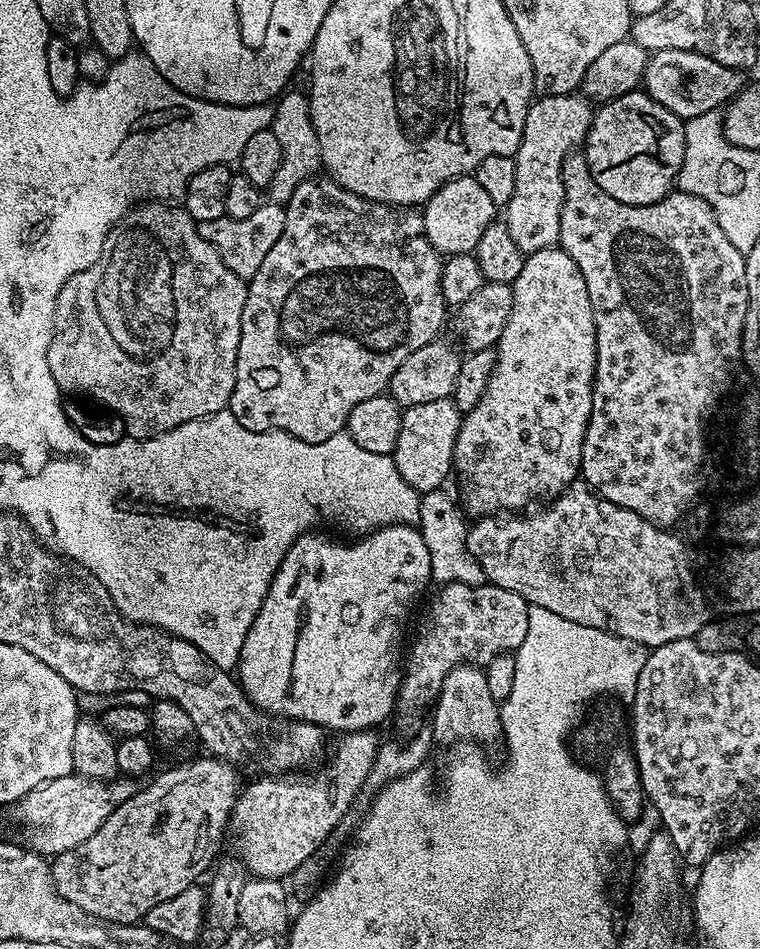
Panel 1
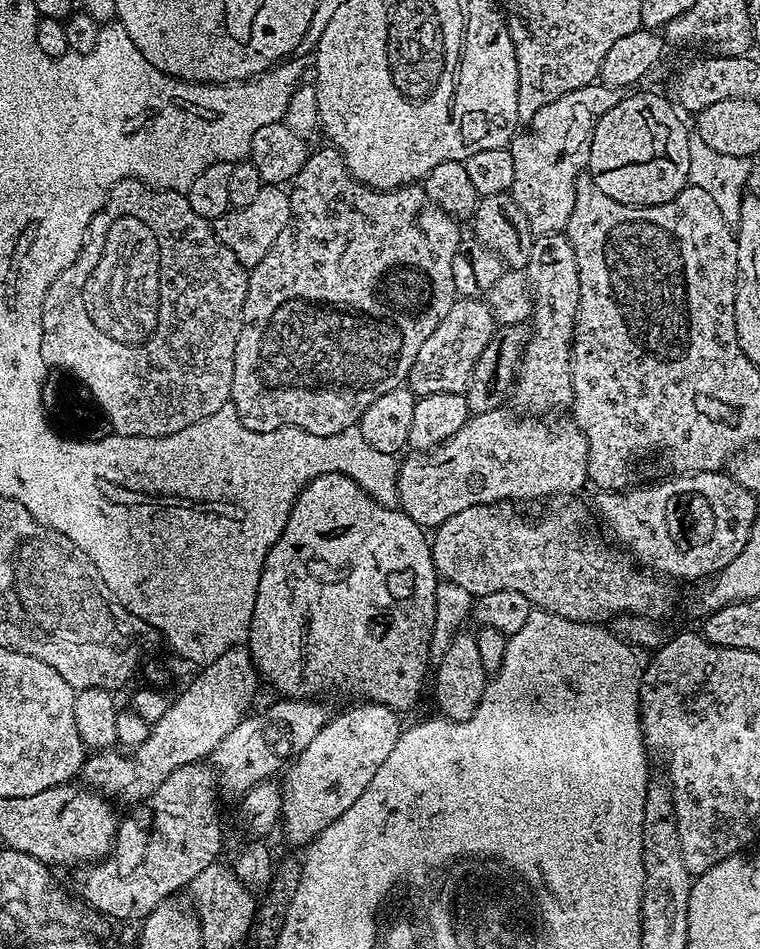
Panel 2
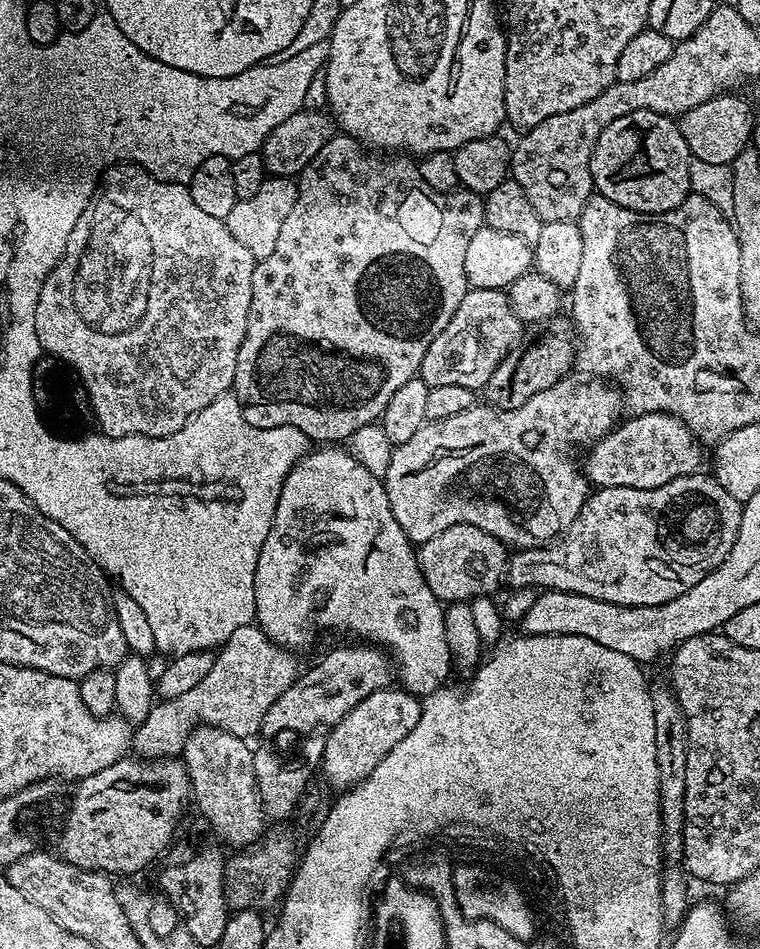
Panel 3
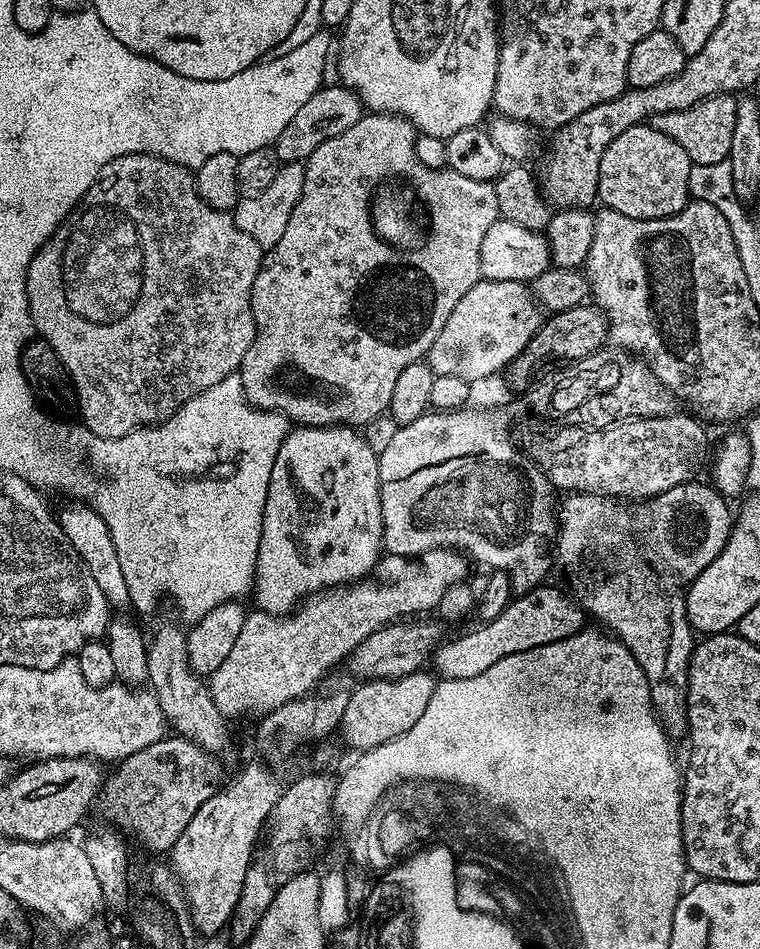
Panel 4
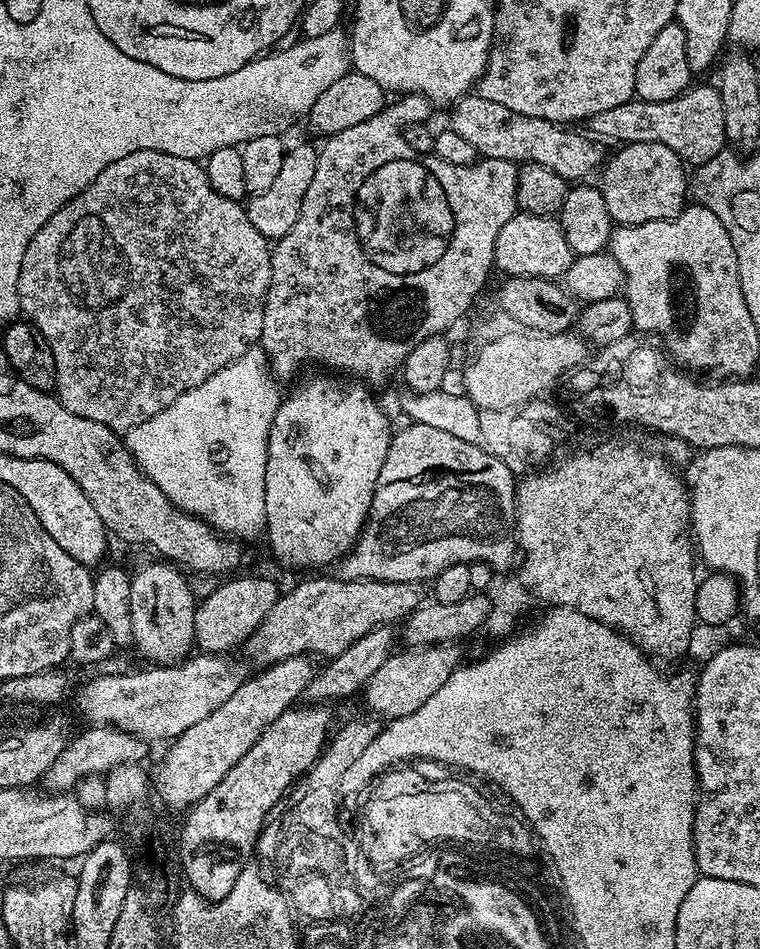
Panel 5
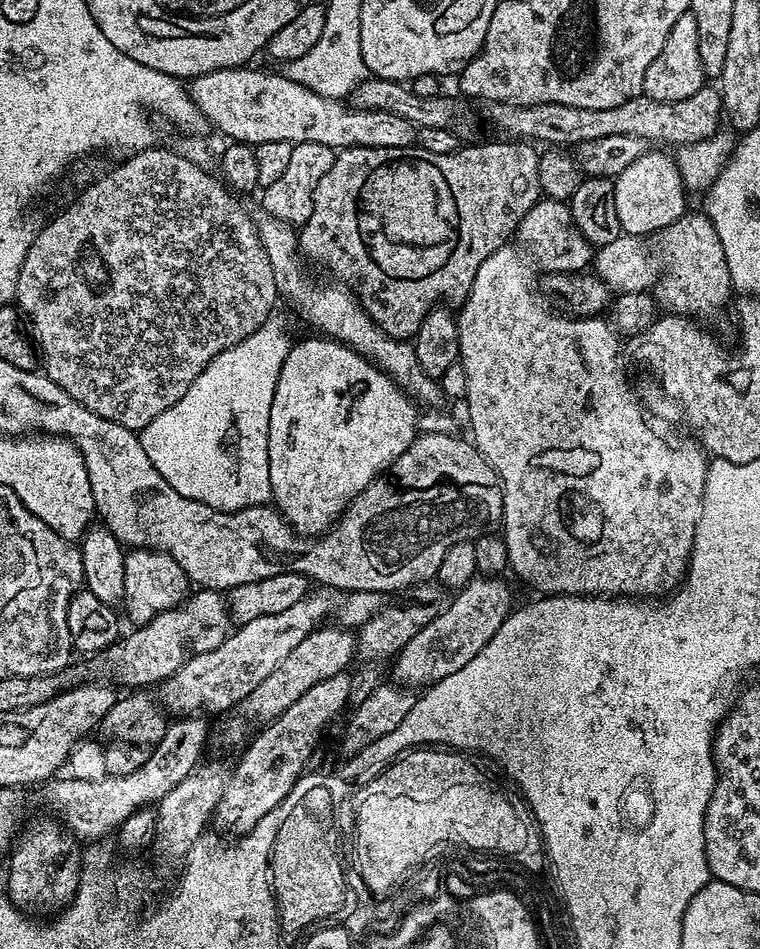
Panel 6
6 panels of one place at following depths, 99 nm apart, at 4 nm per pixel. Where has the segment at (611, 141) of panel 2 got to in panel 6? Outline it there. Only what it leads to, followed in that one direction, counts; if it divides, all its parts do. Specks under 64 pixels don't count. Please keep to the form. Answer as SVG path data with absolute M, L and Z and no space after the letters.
M650 150L634 158L634 162L614 178L614 214L618 214L623 235L648 238L648 235L658 234L686 214L686 189L680 171L675 159L662 152L665 151Z

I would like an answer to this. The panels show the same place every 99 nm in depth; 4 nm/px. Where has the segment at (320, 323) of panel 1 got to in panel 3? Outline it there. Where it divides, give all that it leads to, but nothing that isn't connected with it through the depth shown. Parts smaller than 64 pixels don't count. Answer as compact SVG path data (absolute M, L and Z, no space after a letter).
M334 134L328 141L326 142L326 146L322 146L322 150L318 150L318 154L314 154L314 158L310 158L310 162L306 167L300 171L298 177L298 183L296 185L296 201L294 202L294 210L290 210L290 214L286 217L286 222L282 225L282 230L278 233L278 243L274 245L273 252L270 253L266 258L262 258L256 262L256 269L252 272L252 297L250 298L250 318L248 319L248 325L246 326L246 338L242 338L242 346L238 350L238 366L236 367L236 373L234 374L234 382L232 383L232 388L234 389L234 394L238 398L238 402L240 403L240 412L246 418L246 422L250 422L250 426L254 426L255 428L273 428L274 426L294 426L298 430L302 430L302 434L306 434L308 436L309 441L312 442L344 442L347 441L354 433L358 430L362 430L362 426L366 426L367 424L375 424L379 421L380 417L384 415L384 411L386 410L386 406L390 402L390 398L394 398L394 393L399 390L406 382L410 382L411 380L417 379L420 363L422 362L422 358L426 354L426 350L430 346L430 342L434 342L434 338L438 338L438 334L442 334L442 330L446 326L446 322L450 322L450 318L454 318L454 310L458 310L458 306L462 302L462 298L468 293L468 289L470 287L468 283L468 279L466 278L466 266L464 263L466 262L466 246L470 243L470 238L474 238L474 234L480 228L485 227L484 222L484 197L480 196L476 192L470 192L467 190L453 190L450 192L439 192L438 190L434 190L431 188L425 180L422 182L422 186L424 190L418 190L420 194L422 194L422 206L418 206L418 210L422 210L422 216L418 216L416 220L410 220L412 218L412 210L416 210L416 208L410 208L412 204L410 204L410 200L408 200L408 204L400 204L402 208L406 206L406 210L400 210L400 214L404 214L404 212L408 212L408 218L406 220L400 220L402 222L402 226L406 226L406 230L408 230L408 226L410 226L410 236L416 240L416 244L428 244L428 246L406 246L408 250L406 252L416 252L418 254L418 262L422 262L422 264L412 264L412 262L368 262L366 258L362 258L360 256L360 246L356 246L356 244L348 244L348 238L344 238L344 236L338 236L338 196L342 196L342 204L346 204L344 202L344 196L348 198L348 182L350 182L350 178L378 178L378 176L382 176L382 174L388 174L388 178L390 176L400 176L400 172L406 172L408 170L408 166L404 164L404 162L380 162L380 154L373 154L365 145L361 144L360 141L356 140L354 137L347 134Z

